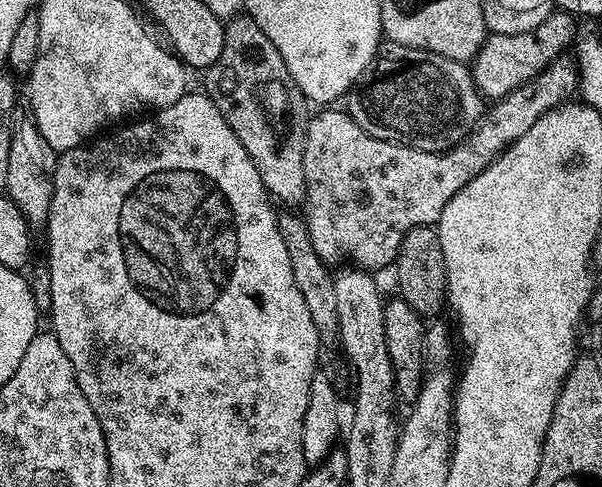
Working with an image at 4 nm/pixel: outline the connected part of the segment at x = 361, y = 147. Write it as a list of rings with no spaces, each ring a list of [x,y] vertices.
[[[561,57],[554,60],[550,66],[542,73],[538,73],[538,77],[534,77],[530,81],[526,81],[522,86],[516,87],[509,95],[504,98],[495,100],[487,108],[486,114],[475,127],[472,128],[467,139],[460,140],[455,146],[448,148],[446,151],[419,151],[413,147],[407,147],[401,143],[394,143],[391,139],[379,139],[373,135],[367,135],[356,122],[348,115],[347,110],[332,111],[336,109],[324,109],[321,115],[313,114],[306,124],[304,133],[304,168],[306,169],[306,185],[308,186],[307,196],[302,204],[302,215],[307,222],[310,241],[313,243],[314,249],[317,251],[318,257],[324,264],[334,265],[340,263],[343,259],[353,259],[351,261],[357,268],[363,268],[369,273],[376,273],[379,267],[391,268],[396,261],[396,255],[400,251],[402,241],[406,237],[406,233],[415,227],[430,227],[440,222],[440,215],[446,209],[446,205],[452,200],[460,190],[470,181],[474,181],[474,177],[478,177],[478,173],[482,173],[486,168],[499,157],[508,147],[514,145],[514,141],[518,141],[518,137],[523,137],[526,132],[534,125],[534,121],[538,121],[546,113],[553,111],[555,107],[567,104],[572,94],[576,95],[578,91],[578,70],[577,64],[568,57]]]

